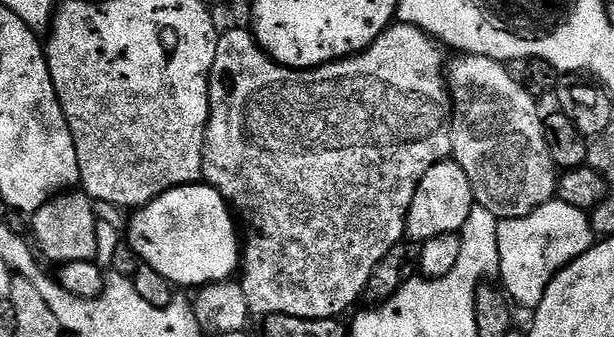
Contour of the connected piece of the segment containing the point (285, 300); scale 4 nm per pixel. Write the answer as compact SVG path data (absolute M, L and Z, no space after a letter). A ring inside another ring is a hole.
M396 22L364 51L347 56L345 60L333 60L321 68L301 70L287 68L276 60L271 60L256 41L255 35L247 27L244 28L232 28L229 32L219 33L218 50L214 54L214 66L208 79L210 114L204 135L202 158L203 179L214 190L218 190L225 202L239 213L238 220L242 225L242 275L238 282L246 294L249 313L256 315L257 312L257 317L274 314L288 314L307 320L343 317L343 312L359 296L365 295L368 280L382 262L382 258L386 258L392 247L405 239L410 206L426 170L430 170L435 164L445 163L451 157L452 97L446 79L445 49L439 40L432 39L421 28Z

